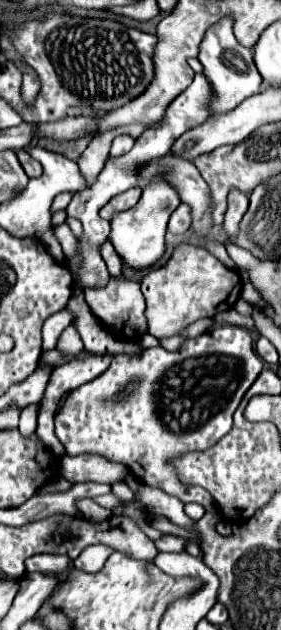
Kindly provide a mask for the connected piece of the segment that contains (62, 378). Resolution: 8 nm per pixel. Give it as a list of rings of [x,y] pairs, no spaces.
[[[91,356],[87,362],[67,362],[67,366],[57,366],[49,378],[45,394],[39,402],[39,416],[37,416],[37,438],[51,450],[57,458],[65,456],[65,448],[55,436],[53,418],[59,408],[59,402],[75,388],[91,382],[93,378],[101,376],[111,364],[111,358]]]

